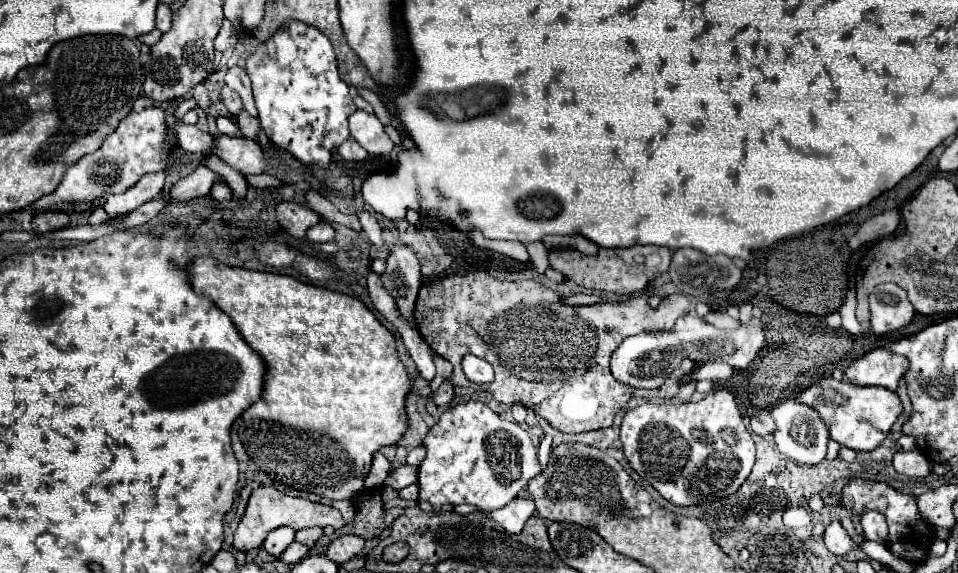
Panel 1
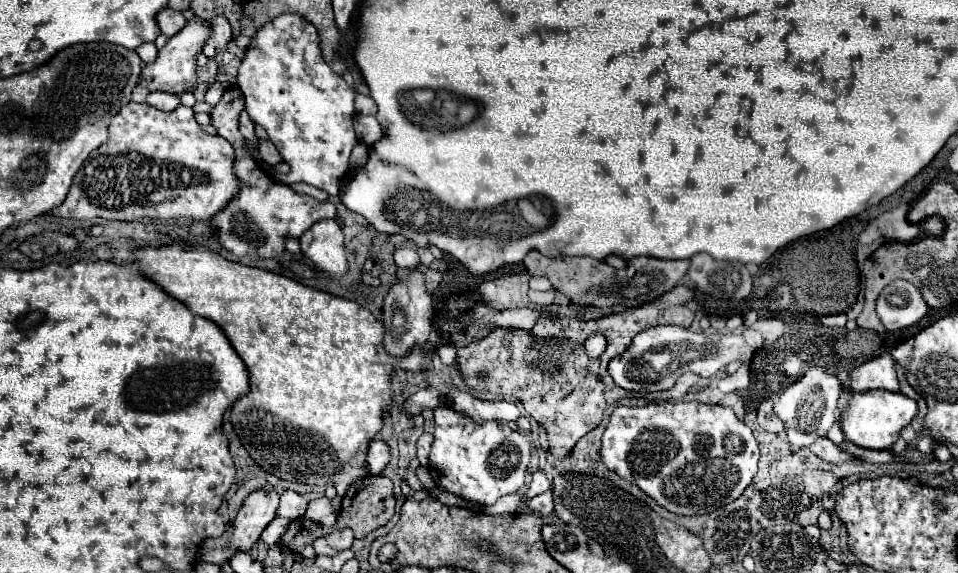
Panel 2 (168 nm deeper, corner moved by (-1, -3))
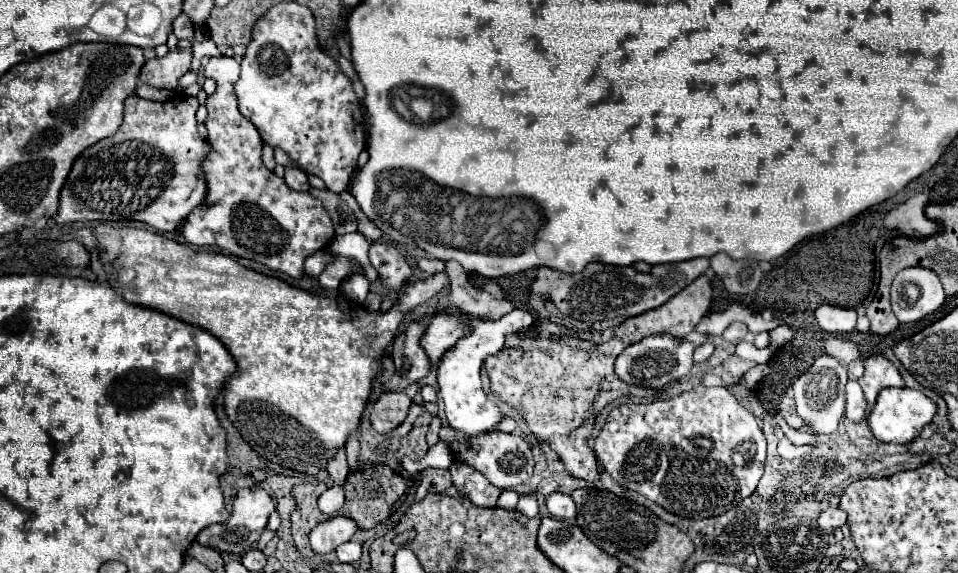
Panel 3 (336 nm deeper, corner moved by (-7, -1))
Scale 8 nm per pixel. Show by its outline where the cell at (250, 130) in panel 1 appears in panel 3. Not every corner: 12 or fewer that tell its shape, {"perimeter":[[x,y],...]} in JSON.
{"perimeter":[[285,167],[285,183],[295,191],[309,191],[307,175]]}

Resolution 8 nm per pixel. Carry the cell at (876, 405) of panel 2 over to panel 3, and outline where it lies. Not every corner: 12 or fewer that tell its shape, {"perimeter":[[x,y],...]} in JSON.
{"perimeter":[[883,389],[867,421],[873,437],[909,443],[937,403],[917,389]]}

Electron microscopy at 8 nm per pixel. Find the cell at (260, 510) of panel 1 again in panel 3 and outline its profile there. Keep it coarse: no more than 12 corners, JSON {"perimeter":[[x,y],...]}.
{"perimeter":[[261,487],[239,489],[231,517],[197,535],[201,545],[243,555],[275,511]]}

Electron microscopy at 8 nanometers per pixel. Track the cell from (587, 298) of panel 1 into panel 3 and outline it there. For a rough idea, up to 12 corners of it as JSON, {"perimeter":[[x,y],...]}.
{"perimeter":[[437,313],[421,337],[435,365],[469,327]]}

